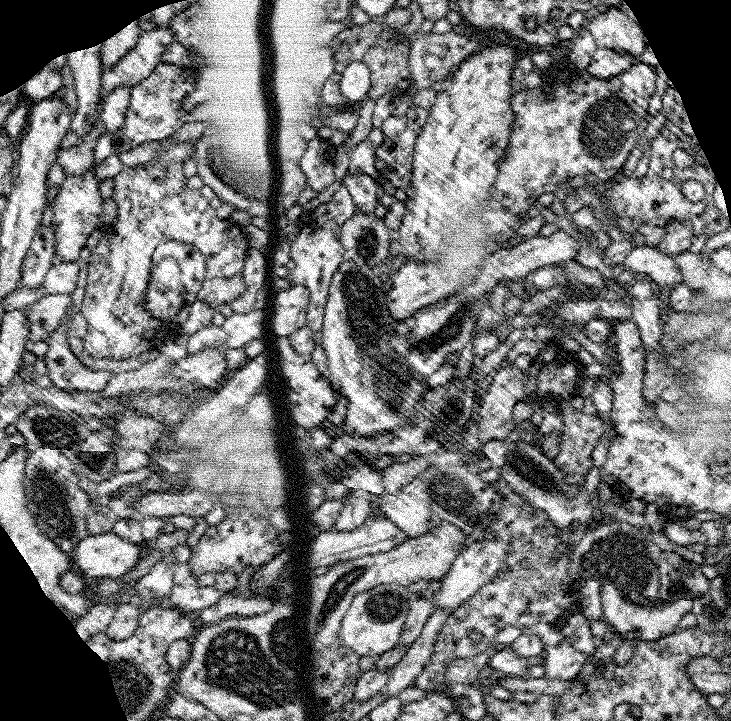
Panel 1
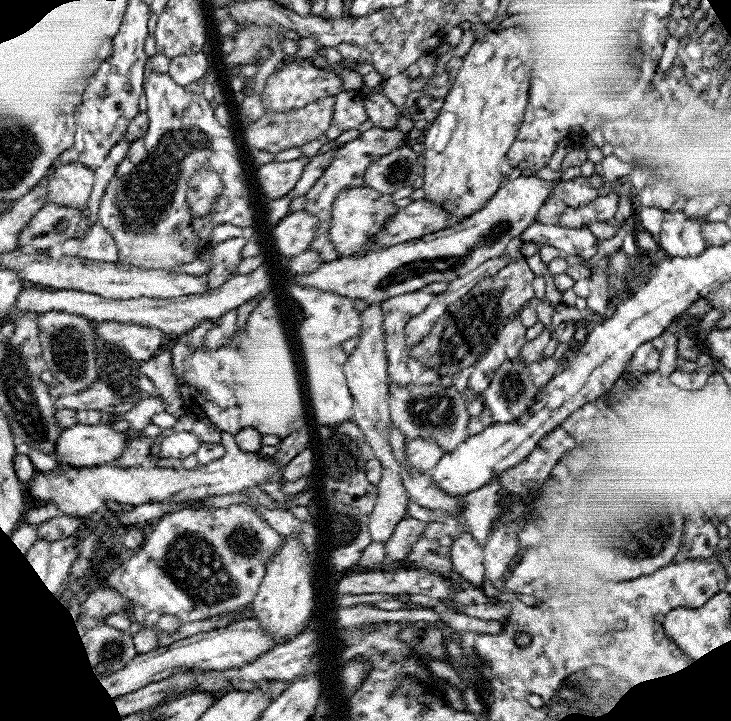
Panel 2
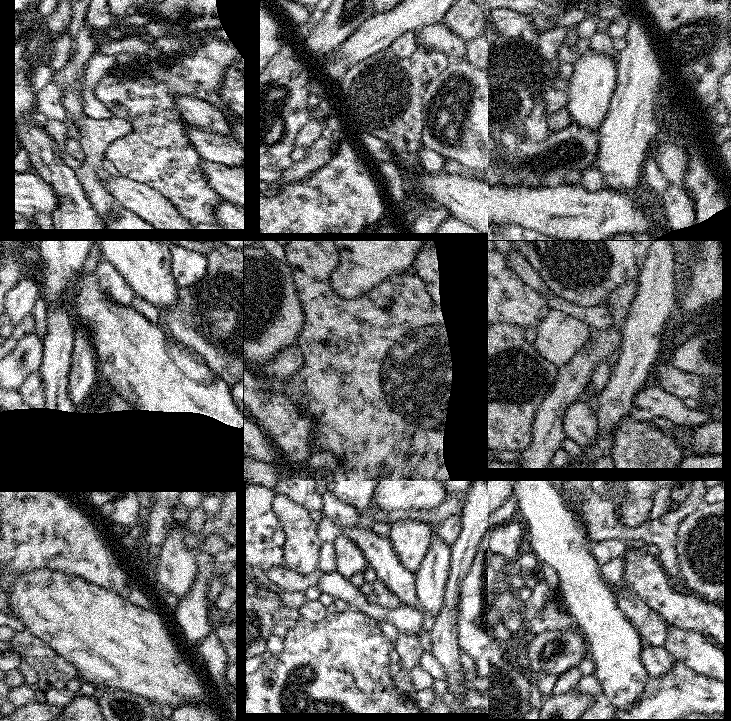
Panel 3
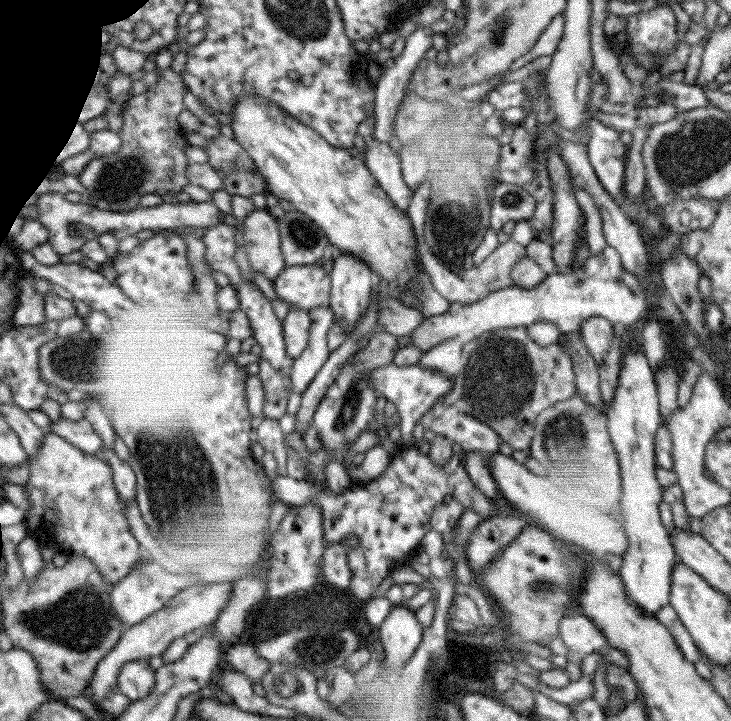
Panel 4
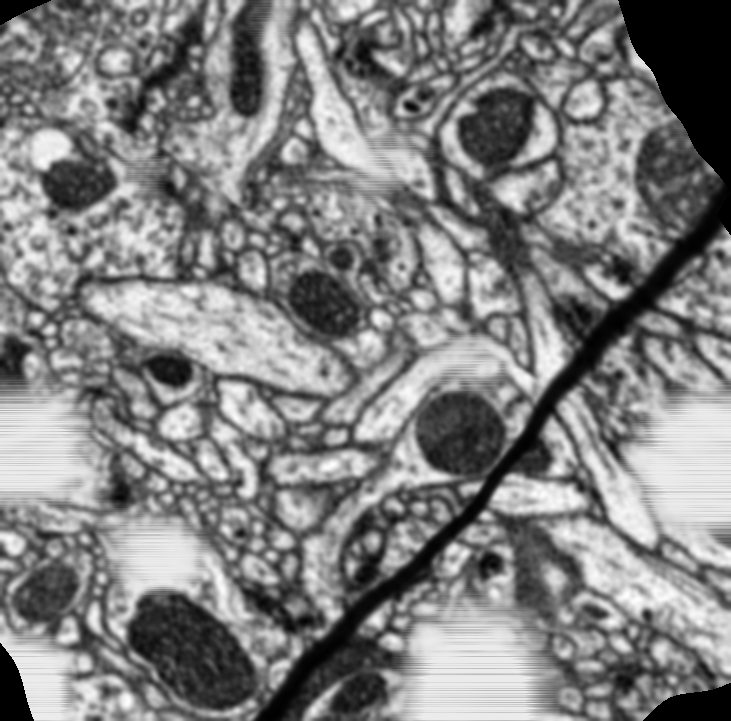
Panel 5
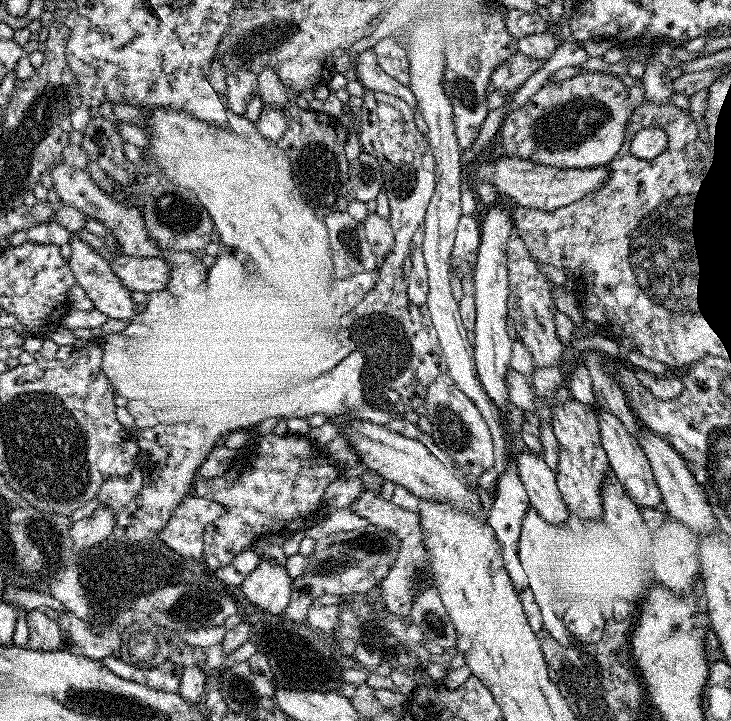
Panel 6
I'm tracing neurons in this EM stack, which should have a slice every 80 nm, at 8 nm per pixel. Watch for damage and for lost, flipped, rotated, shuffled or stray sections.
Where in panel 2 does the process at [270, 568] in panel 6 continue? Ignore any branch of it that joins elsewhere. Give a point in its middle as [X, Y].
[79, 445]

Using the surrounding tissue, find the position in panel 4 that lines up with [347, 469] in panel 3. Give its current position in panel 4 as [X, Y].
[730, 337]

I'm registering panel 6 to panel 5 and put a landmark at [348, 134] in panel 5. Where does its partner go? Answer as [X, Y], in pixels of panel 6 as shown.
[434, 66]

